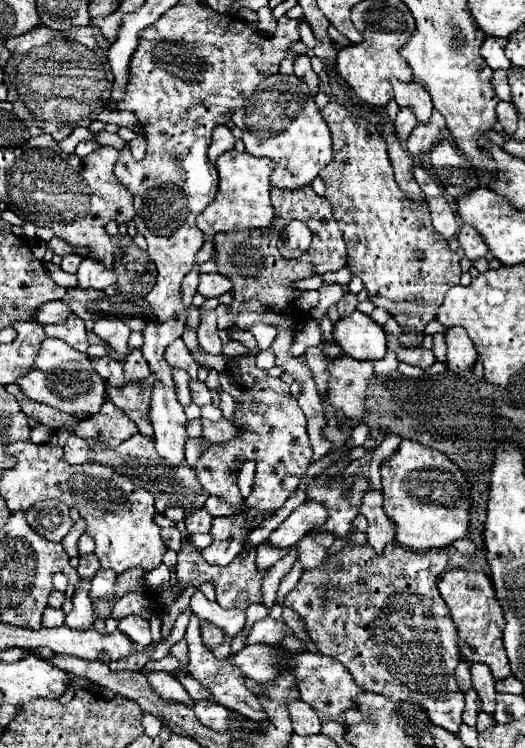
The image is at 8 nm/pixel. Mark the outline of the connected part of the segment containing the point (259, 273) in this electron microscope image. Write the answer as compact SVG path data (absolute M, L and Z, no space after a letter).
M312 186L298 188L298 190L272 188L270 198L274 204L276 218L286 220L286 210L290 210L292 218L304 222L310 228L310 232L312 232L310 250L296 260L284 260L280 254L258 254L256 250L252 250L252 244L238 244L238 232L224 232L224 234L214 236L214 244L216 244L214 262L218 266L218 272L224 274L226 278L230 278L234 284L234 292L232 292L234 300L228 308L236 316L236 326L250 328L252 322L266 322L266 324L274 324L278 328L278 336L272 344L272 350L276 354L276 364L282 366L286 374L292 374L294 380L304 386L304 390L298 398L298 406L304 410L304 414L308 418L308 436L310 436L312 450L314 450L312 462L318 462L322 456L326 456L330 452L332 444L328 440L324 440L324 436L322 436L322 428L326 426L326 414L322 410L320 396L314 390L314 378L310 378L310 372L308 372L302 358L292 358L288 354L292 338L302 324L302 318L292 312L292 294L294 294L292 282L314 276L314 274L324 274L330 270L344 268L346 266L346 244L340 236L342 232L340 232L332 212L330 212L330 202L326 202L324 196L318 196L312 190Z

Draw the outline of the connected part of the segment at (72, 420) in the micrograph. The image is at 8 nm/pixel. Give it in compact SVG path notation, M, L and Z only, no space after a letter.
M8 384L6 386L6 390L12 394L12 396L16 396L16 400L20 402L20 406L22 406L22 410L26 412L26 416L32 416L32 418L36 418L38 422L42 422L42 424L46 424L46 426L50 426L52 430L58 430L58 428L72 428L74 424L76 424L76 416L66 416L66 414L62 414L62 412L58 412L56 408L46 408L46 404L34 404L32 400L26 400L26 396L22 396L22 392L18 392L18 388L14 388L12 384Z

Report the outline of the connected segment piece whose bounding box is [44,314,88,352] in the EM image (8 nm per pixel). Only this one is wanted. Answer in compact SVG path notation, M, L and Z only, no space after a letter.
M74 314L68 316L64 322L44 326L44 330L46 330L46 336L58 338L58 340L66 340L66 344L72 346L74 350L86 352L86 348L88 348L84 322L82 322L78 316L74 316Z

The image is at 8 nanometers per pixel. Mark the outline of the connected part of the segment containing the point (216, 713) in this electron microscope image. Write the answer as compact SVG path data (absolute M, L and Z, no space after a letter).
M200 700L200 702L196 702L194 712L196 712L196 718L204 726L208 726L208 728L212 728L216 732L224 732L224 730L228 730L228 726L232 726L232 722L230 722L232 716L222 704Z

